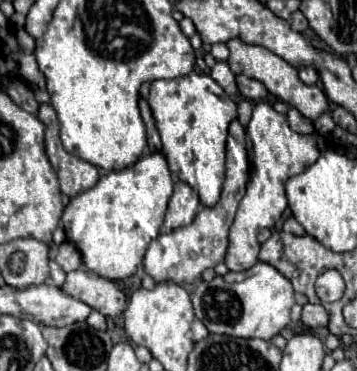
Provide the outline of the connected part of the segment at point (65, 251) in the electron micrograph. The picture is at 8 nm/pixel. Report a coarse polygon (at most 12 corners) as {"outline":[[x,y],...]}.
{"outline":[[68,241],[58,247],[56,263],[66,273],[80,269],[82,257]]}

